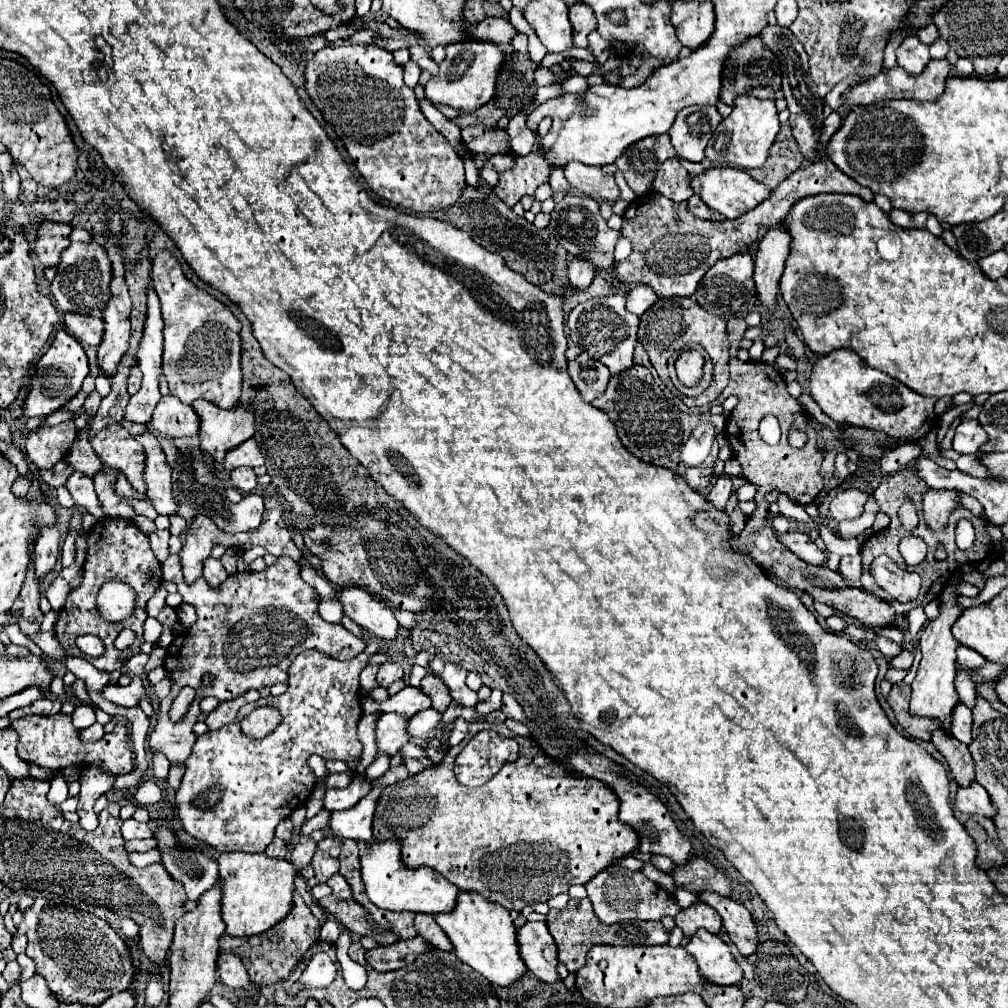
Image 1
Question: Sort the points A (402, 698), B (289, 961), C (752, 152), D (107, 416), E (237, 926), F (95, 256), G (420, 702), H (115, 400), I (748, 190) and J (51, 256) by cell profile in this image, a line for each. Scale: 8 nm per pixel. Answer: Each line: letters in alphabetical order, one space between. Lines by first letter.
A G
B
C
D H
E
F
I
J

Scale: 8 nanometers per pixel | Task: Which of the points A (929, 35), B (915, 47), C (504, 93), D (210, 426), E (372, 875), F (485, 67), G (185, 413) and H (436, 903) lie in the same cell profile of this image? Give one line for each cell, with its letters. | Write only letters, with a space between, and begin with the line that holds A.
A
B
C
D
E H
F
G

